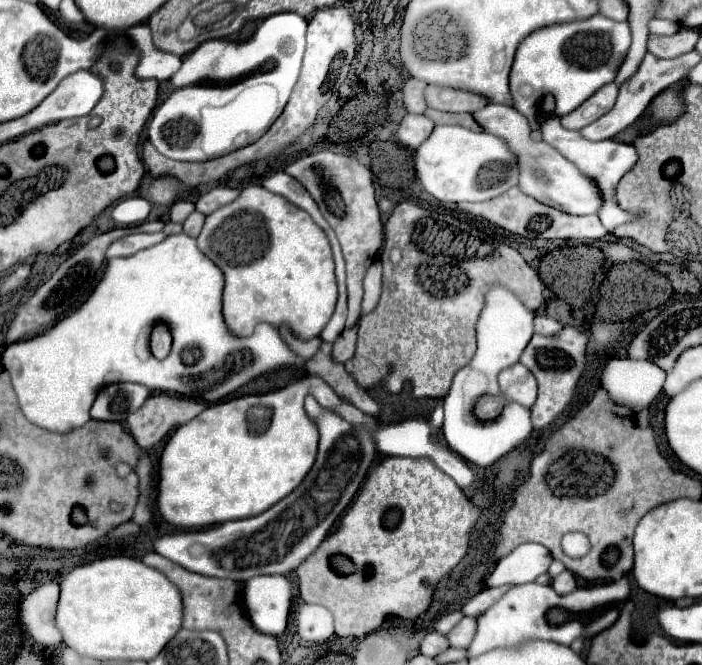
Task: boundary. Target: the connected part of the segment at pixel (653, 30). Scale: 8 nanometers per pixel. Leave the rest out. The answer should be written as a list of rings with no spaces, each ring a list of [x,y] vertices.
[[[655,18],[649,22],[649,34],[671,36],[678,30],[679,25],[667,19]]]

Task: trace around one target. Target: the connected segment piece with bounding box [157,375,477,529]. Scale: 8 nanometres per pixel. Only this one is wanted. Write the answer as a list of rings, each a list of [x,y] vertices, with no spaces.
[[[309,375],[271,393],[245,395],[211,405],[193,421],[179,427],[167,441],[161,455],[157,497],[161,517],[171,525],[187,529],[235,521],[267,511],[273,503],[281,501],[289,495],[289,491],[299,487],[317,459],[319,443],[319,429],[303,409],[303,399],[309,393],[321,407],[346,418],[352,425],[366,427],[377,443],[379,453],[429,457],[461,489],[475,483],[477,477],[467,461],[463,461],[457,453],[451,453],[447,445],[431,439],[431,425],[427,419],[379,425],[373,417],[339,399],[321,377]]]

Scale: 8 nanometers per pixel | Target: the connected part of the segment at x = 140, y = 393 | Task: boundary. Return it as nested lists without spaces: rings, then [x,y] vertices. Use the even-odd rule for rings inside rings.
[[[113,383],[105,387],[91,409],[91,417],[99,421],[119,421],[123,423],[127,415],[137,411],[149,397],[149,389],[137,383]]]

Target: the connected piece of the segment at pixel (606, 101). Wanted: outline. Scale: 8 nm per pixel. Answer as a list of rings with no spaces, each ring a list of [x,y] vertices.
[[[609,83],[609,85],[601,87],[581,107],[577,107],[573,113],[561,117],[561,125],[565,129],[583,129],[585,125],[589,125],[595,119],[599,119],[601,115],[605,115],[615,105],[617,93],[619,93],[619,89],[617,89],[615,83]]]

